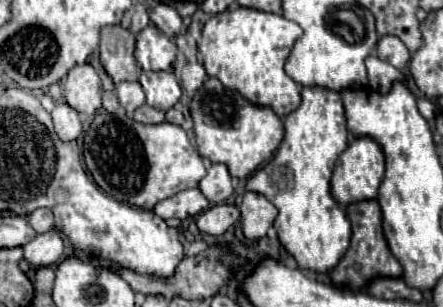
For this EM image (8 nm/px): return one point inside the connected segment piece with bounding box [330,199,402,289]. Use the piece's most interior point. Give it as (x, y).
(369, 255)

